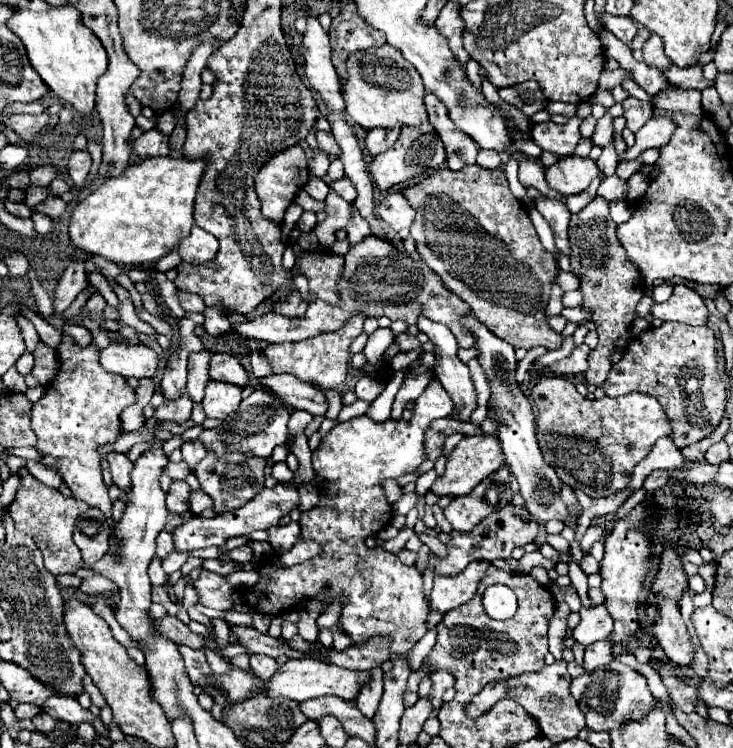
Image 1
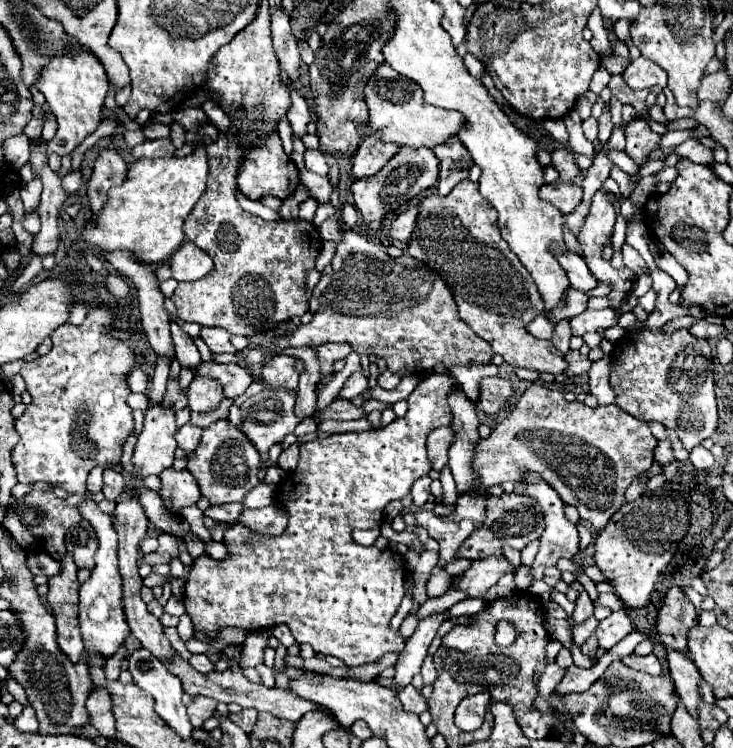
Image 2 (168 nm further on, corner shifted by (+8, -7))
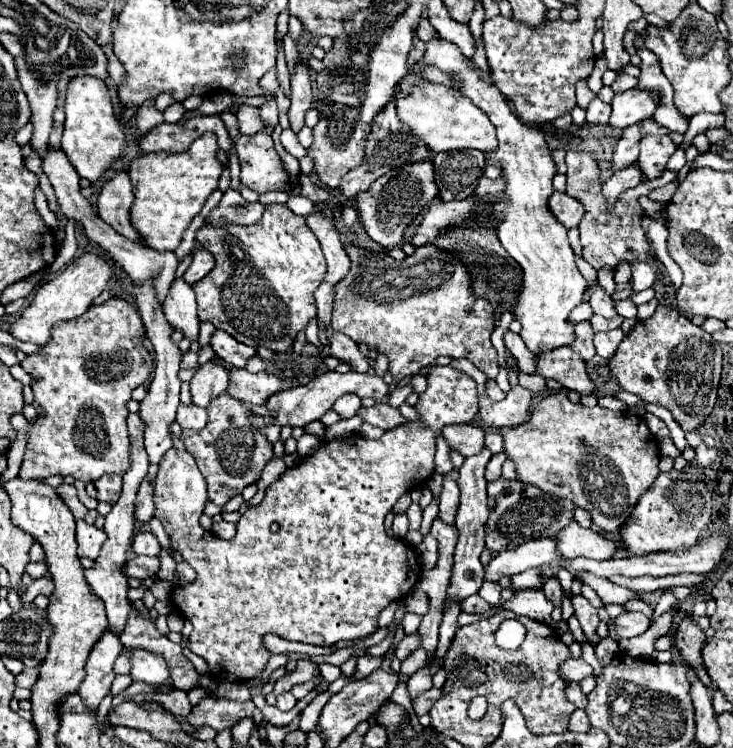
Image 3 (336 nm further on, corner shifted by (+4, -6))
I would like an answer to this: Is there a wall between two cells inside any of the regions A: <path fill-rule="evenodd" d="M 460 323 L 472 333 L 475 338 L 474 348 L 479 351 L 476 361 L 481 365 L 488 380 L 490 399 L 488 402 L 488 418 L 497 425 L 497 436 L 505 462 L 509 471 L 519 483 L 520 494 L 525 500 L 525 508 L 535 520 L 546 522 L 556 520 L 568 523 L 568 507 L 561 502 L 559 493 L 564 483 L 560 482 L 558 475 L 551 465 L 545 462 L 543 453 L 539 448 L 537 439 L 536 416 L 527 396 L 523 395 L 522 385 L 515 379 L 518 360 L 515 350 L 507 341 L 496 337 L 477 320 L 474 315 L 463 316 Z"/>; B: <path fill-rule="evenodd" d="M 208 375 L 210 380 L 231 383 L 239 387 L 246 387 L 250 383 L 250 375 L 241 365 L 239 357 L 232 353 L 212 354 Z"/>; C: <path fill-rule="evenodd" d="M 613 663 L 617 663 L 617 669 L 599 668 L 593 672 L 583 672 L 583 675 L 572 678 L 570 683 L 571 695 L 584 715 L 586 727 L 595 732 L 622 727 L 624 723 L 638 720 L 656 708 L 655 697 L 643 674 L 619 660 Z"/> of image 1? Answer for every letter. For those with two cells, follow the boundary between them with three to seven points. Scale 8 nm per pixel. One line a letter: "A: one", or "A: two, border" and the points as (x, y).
A: one
B: one
C: one

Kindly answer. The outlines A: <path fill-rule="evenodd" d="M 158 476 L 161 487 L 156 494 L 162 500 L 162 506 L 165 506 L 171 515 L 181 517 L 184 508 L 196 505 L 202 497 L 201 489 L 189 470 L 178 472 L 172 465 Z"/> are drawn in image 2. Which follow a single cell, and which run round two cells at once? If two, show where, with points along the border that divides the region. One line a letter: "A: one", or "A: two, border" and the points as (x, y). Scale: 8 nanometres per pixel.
A: one

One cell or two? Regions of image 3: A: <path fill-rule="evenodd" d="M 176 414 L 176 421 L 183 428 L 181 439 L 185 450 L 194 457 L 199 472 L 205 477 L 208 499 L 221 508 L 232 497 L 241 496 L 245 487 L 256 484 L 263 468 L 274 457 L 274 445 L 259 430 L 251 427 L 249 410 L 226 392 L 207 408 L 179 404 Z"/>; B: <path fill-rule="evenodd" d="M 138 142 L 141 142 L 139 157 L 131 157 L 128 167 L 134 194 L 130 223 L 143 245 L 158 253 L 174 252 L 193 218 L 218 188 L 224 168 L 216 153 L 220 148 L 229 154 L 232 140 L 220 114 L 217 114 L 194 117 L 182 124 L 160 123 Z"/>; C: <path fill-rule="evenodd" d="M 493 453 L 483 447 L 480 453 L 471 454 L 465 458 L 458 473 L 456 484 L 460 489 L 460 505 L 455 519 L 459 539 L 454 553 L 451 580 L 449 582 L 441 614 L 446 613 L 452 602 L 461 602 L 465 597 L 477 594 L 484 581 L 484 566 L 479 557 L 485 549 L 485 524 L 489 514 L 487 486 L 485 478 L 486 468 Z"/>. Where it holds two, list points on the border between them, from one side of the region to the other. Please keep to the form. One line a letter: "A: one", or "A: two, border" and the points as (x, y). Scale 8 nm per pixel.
A: two, border (206, 408), (207, 419), (204, 427), (198, 431), (183, 430)
B: two, border (218, 147), (216, 136), (208, 131), (183, 152), (139, 153)
C: one

